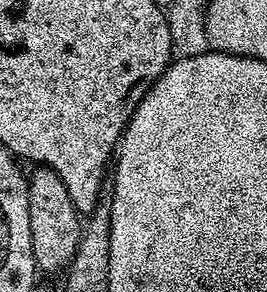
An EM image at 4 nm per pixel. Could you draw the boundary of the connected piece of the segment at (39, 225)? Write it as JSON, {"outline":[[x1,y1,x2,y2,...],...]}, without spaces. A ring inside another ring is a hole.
{"outline":[[37,166,28,173,29,181,29,217,31,218,31,250,42,273,68,269,81,241,82,217,63,186,63,178,55,170]]}

